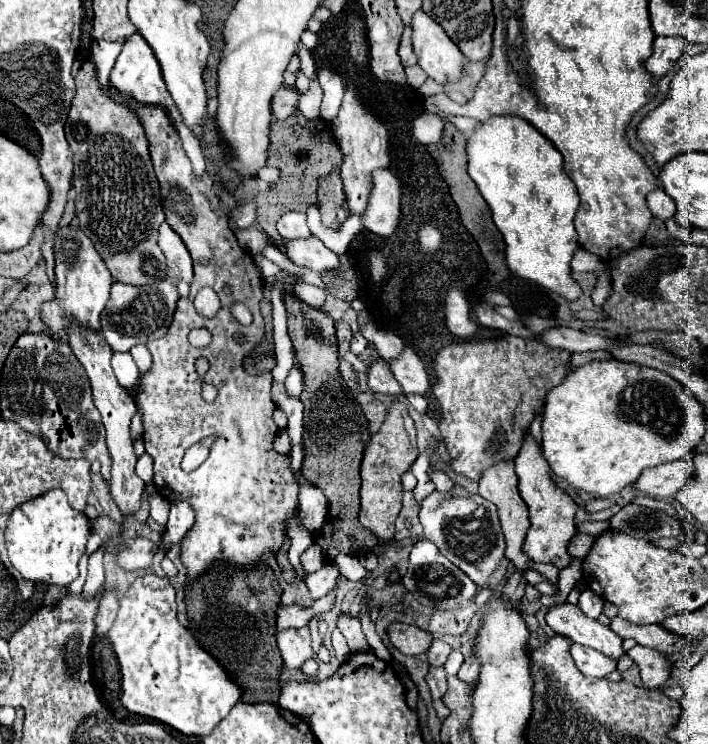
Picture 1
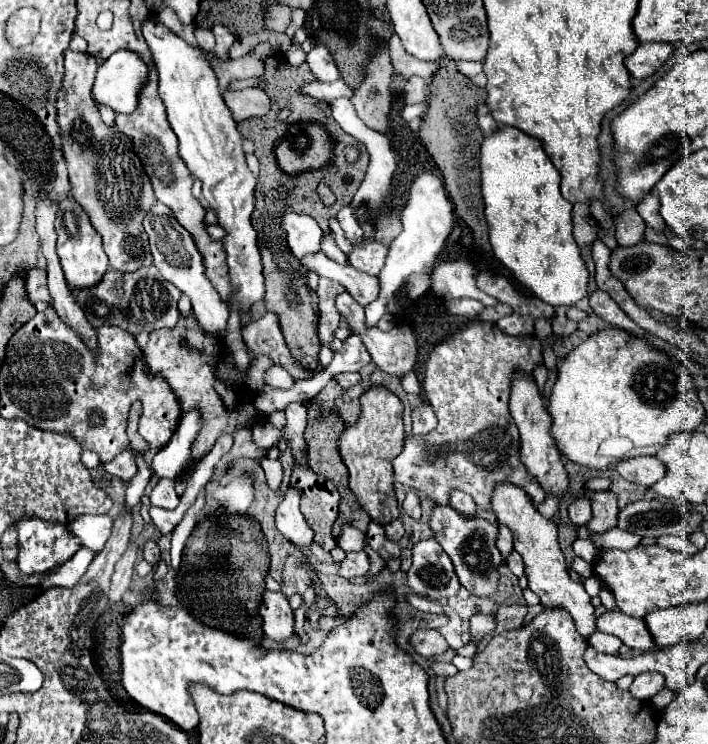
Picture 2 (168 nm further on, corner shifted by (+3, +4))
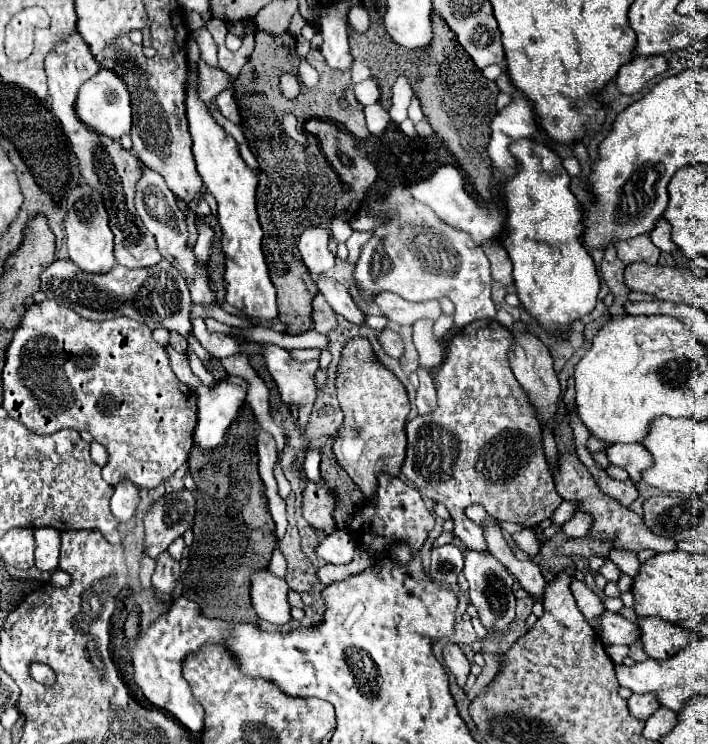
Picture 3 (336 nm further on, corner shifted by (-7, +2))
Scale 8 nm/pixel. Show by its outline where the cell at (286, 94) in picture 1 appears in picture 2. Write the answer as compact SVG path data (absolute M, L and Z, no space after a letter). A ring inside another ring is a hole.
M258 87L238 89L238 91L224 91L224 101L232 111L234 121L244 121L250 117L262 117L270 111L272 99Z

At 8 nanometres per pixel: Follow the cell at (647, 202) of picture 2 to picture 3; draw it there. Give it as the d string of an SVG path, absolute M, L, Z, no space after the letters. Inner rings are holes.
M660 217L660 219L656 221L656 227L652 229L650 239L652 239L652 243L654 243L660 251L674 253L674 251L678 249L676 243L672 241L672 225L670 225L664 217Z

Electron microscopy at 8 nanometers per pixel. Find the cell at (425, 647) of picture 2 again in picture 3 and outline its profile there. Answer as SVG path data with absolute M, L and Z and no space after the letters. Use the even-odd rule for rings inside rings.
M448 643L448 645L444 645L442 655L444 655L444 661L446 661L448 669L456 675L460 687L464 687L464 683L466 683L466 679L468 679L468 675L470 675L470 663L468 663L468 659L464 657L462 649L460 649L458 645Z

